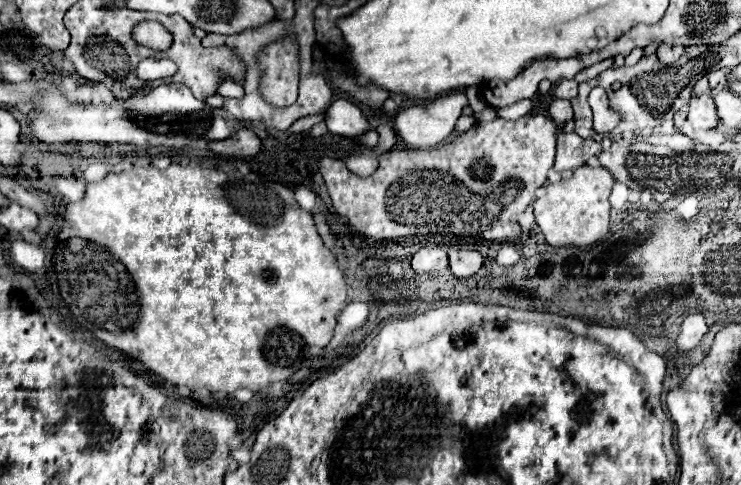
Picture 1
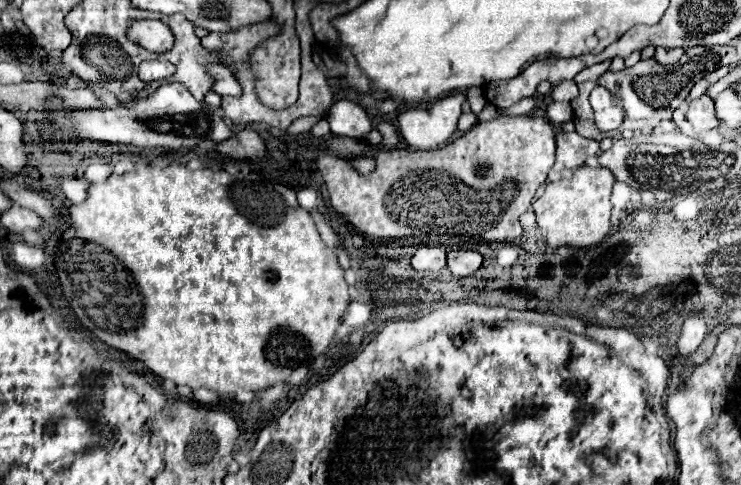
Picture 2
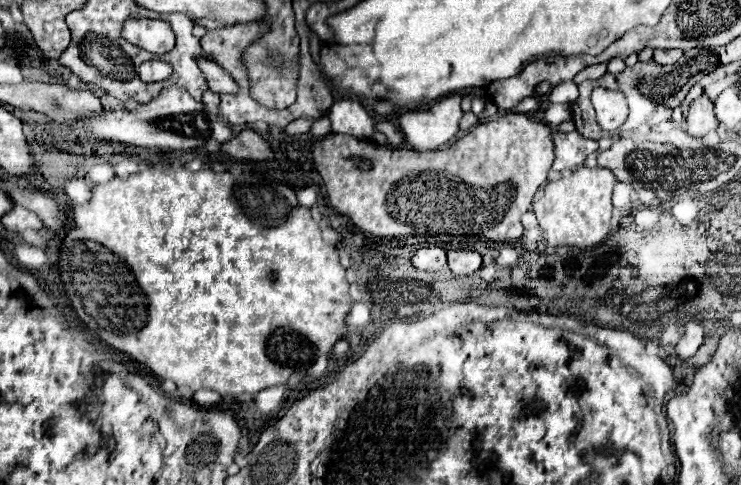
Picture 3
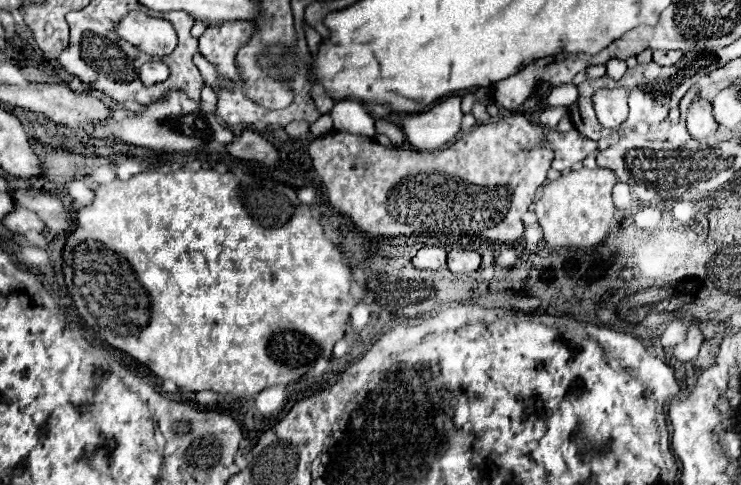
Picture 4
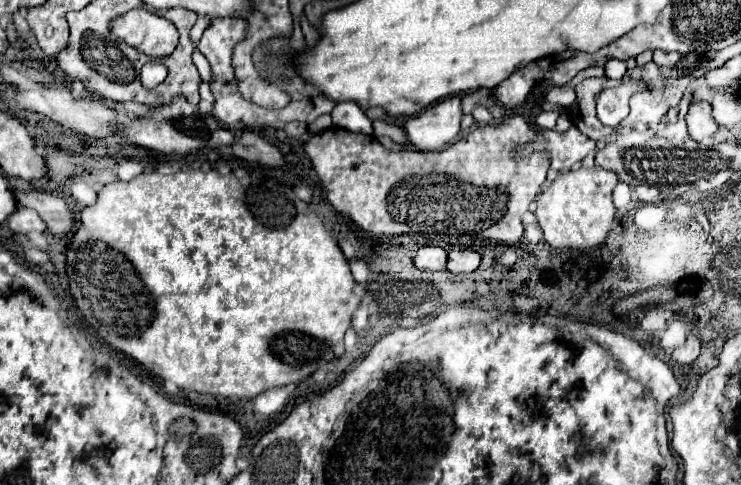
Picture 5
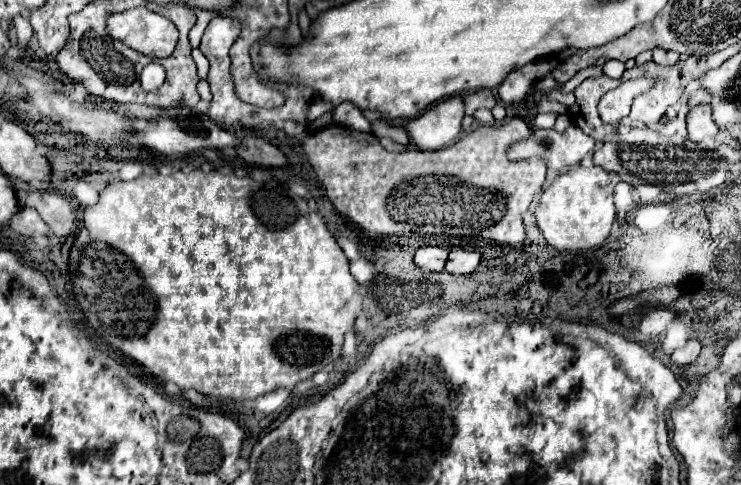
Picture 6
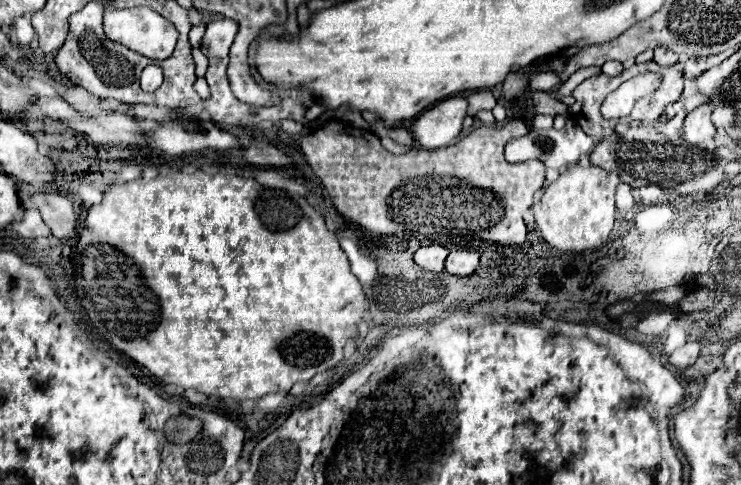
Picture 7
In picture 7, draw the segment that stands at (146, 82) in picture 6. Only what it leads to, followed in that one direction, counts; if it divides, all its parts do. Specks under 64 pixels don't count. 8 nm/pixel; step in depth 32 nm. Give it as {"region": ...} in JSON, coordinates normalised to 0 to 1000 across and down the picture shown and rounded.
{"region":[[[197,136],[192,144],[192,157],[189,157],[189,177],[192,186],[213,186],[213,177],[221,169],[221,153],[219,153],[219,140],[216,136]]]}

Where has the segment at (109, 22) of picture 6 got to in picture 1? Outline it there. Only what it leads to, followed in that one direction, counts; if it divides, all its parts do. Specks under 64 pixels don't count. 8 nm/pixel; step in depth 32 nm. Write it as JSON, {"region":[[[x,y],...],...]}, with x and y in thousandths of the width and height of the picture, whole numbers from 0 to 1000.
{"region":[[[189,45],[178,62],[178,78],[202,103],[227,103],[232,70],[216,45]]]}

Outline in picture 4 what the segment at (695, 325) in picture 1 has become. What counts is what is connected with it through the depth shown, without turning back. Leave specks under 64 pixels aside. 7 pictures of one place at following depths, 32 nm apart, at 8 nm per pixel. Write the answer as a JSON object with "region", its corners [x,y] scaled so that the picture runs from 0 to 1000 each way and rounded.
{"region":[[[931,672],[926,701],[910,718],[910,738],[918,742],[918,746],[937,742],[942,734],[942,726],[945,726],[945,709],[947,709],[945,680],[939,672]]]}

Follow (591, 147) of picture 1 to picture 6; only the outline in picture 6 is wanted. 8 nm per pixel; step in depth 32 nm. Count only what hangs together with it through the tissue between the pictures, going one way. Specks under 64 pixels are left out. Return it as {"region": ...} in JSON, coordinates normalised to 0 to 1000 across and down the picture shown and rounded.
{"region":[[[769,256],[761,272],[721,268],[715,285],[688,297],[686,326],[710,330],[710,326],[726,322],[737,334],[740,346],[764,351],[767,342],[780,338],[785,322],[794,318],[799,305],[802,305],[802,289],[785,276],[780,260]]]}

